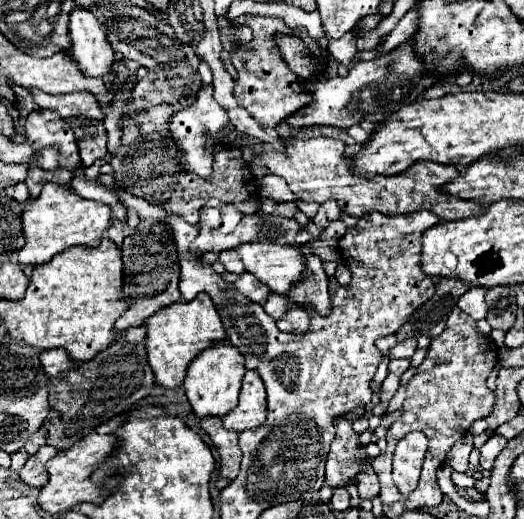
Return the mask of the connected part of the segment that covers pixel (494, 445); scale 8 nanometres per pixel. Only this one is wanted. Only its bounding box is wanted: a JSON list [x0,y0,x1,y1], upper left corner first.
[480,435,506,469]

